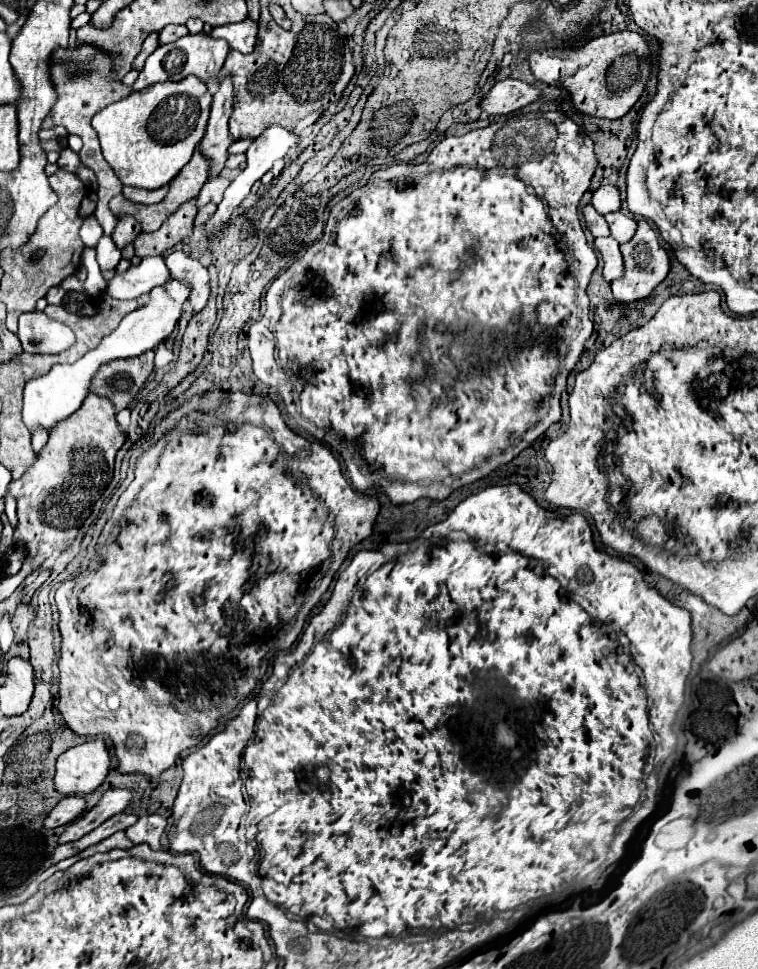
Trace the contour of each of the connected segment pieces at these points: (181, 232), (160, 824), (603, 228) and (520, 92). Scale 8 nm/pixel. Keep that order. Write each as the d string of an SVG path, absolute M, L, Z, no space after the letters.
M194 199L184 203L176 213L172 213L160 229L152 233L140 233L134 241L136 257L144 259L148 255L160 255L166 249L174 247L182 239L186 239L194 229L194 217L196 217L196 205Z
M162 815L140 817L136 825L126 829L126 835L134 843L148 843L152 849L160 849L160 839L166 831L168 821Z
M586 205L584 209L582 209L582 213L584 213L584 219L586 219L586 225L588 225L588 229L590 229L590 233L594 235L594 237L604 237L604 235L610 235L610 231L608 231L608 223L606 223L606 219L592 207L592 205Z
M510 77L510 79L498 81L492 87L492 91L482 101L482 109L488 115L508 115L538 101L540 97L542 97L542 91L538 87Z

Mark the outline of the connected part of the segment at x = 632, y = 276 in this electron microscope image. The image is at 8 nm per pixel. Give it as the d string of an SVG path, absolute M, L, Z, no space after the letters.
M646 219L638 221L638 229L636 229L634 237L630 241L622 243L620 251L624 257L624 275L620 279L612 281L612 293L622 303L630 303L630 301L648 297L652 293L652 289L656 285L660 285L666 279L666 275L670 273L670 253L664 247L660 247L658 235L654 233L654 229L648 225Z

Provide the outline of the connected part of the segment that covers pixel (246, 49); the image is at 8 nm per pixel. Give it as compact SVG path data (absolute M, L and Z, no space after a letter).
M244 19L240 23L216 27L212 29L210 35L226 39L230 49L236 49L240 53L252 53L256 45L256 31L258 31L258 25L254 25L250 19Z

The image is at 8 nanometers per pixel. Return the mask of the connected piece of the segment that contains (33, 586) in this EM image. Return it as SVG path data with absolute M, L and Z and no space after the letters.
M42 571L42 573L40 573L40 575L30 583L30 585L26 585L26 587L24 587L24 597L22 597L22 601L24 601L24 603L30 603L34 591L36 591L36 589L38 589L38 587L48 579L48 577L50 577L50 571Z

